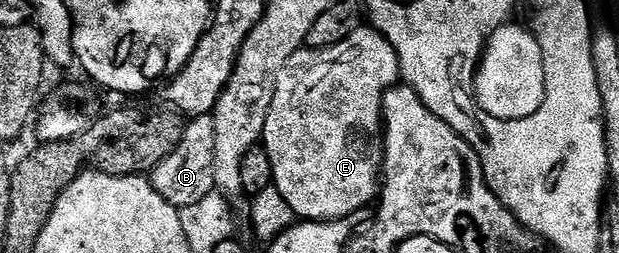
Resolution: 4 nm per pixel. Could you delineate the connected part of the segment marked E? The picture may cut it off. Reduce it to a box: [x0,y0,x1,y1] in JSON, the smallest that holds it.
[262,28,400,222]

